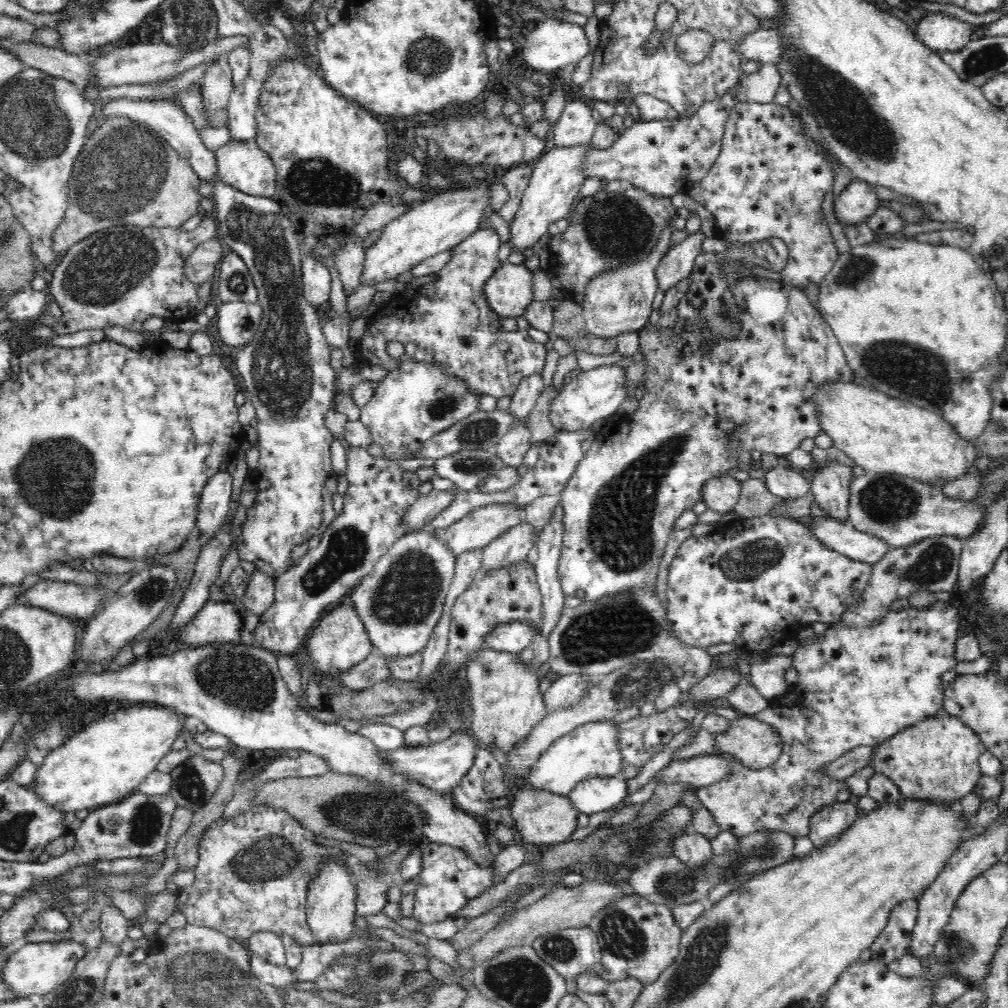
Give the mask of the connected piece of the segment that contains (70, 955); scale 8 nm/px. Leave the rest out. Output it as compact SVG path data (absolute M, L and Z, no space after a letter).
M65 941L65 942L42 942L42 943L27 943L26 946L16 950L8 957L1 970L2 978L10 990L15 992L15 996L20 998L28 998L32 1000L33 995L45 995L52 992L56 987L59 987L68 977L74 972L76 963L87 953L86 948L81 941Z

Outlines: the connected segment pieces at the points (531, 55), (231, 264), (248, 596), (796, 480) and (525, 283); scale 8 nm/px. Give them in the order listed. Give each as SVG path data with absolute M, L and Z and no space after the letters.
M556 19L540 20L532 30L525 32L520 38L520 52L526 67L546 73L554 73L569 65L576 65L590 54L590 40L584 27L576 23Z
M230 251L221 260L218 296L222 302L259 302L258 291L253 276L245 262Z
M256 568L243 595L245 608L258 617L272 606L275 599L275 578Z
M782 465L767 471L763 477L768 490L784 499L796 499L804 497L806 492L811 489L808 482L808 474L797 474L790 468L784 468Z
M524 262L502 264L484 286L484 295L490 308L501 318L524 315L534 296L532 275Z

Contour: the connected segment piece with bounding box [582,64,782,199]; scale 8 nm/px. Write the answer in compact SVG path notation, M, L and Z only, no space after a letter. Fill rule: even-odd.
M762 64L758 71L744 75L740 82L726 92L724 96L701 104L691 117L637 122L619 134L616 142L608 150L590 148L582 169L588 178L596 176L596 178L610 182L612 180L628 180L635 188L642 188L646 193L658 199L672 199L676 193L689 193L692 186L699 184L700 180L704 180L708 170L712 168L712 164L719 157L724 126L735 104L739 102L760 104L774 102L776 92L778 92L778 88L781 88L780 82L782 82L782 75L778 72L778 65Z

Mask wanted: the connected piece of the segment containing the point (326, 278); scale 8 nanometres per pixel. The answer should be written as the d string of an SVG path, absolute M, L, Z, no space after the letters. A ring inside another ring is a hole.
M304 256L301 262L304 297L310 304L321 310L329 304L332 290L330 270L312 256Z

